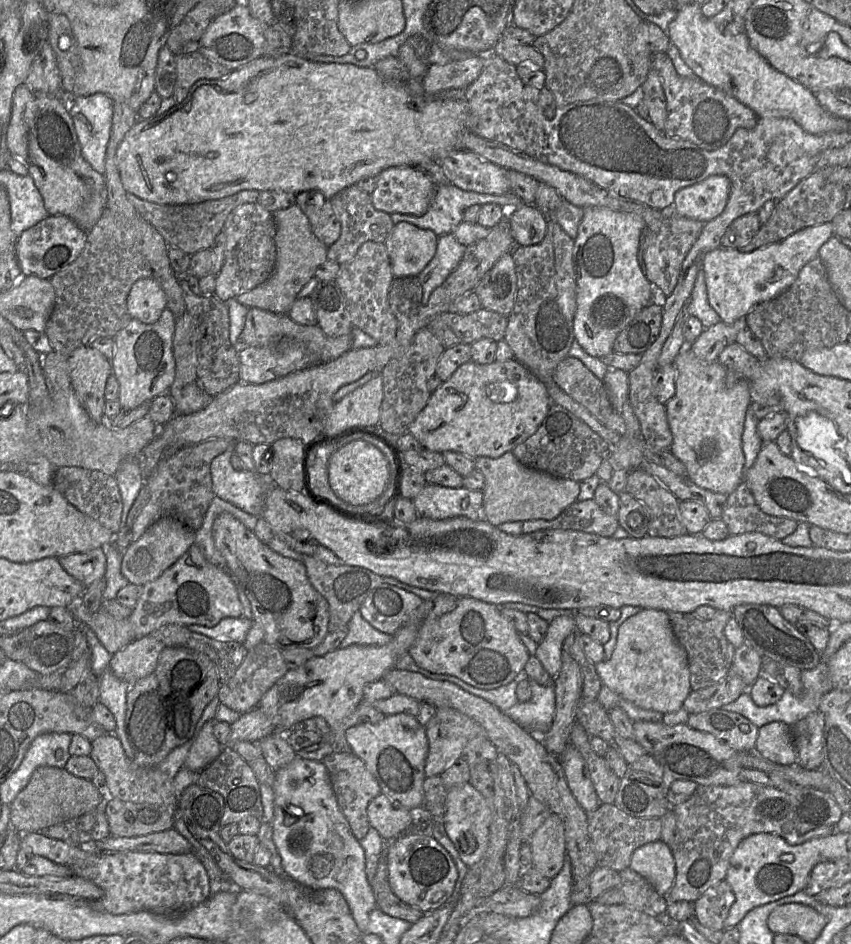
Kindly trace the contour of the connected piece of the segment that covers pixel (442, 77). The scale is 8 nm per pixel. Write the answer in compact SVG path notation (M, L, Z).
M474 55L470 58L432 64L422 79L428 96L435 96L449 89L466 88L482 73L487 56Z

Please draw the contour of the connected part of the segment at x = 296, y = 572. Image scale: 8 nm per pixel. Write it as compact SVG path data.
M230 513L217 516L212 532L215 548L224 560L220 568L244 591L253 619L263 626L264 642L280 650L319 645L328 634L328 603L309 582L303 563L271 550Z

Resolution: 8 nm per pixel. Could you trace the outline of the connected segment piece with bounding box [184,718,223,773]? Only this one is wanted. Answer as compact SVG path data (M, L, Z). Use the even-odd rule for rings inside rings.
M213 718L203 725L186 756L184 767L187 769L199 773L221 755L223 747L213 734L216 722Z

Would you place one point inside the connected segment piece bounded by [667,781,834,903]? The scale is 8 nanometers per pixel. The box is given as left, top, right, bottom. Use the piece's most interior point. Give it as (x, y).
(710, 825)

